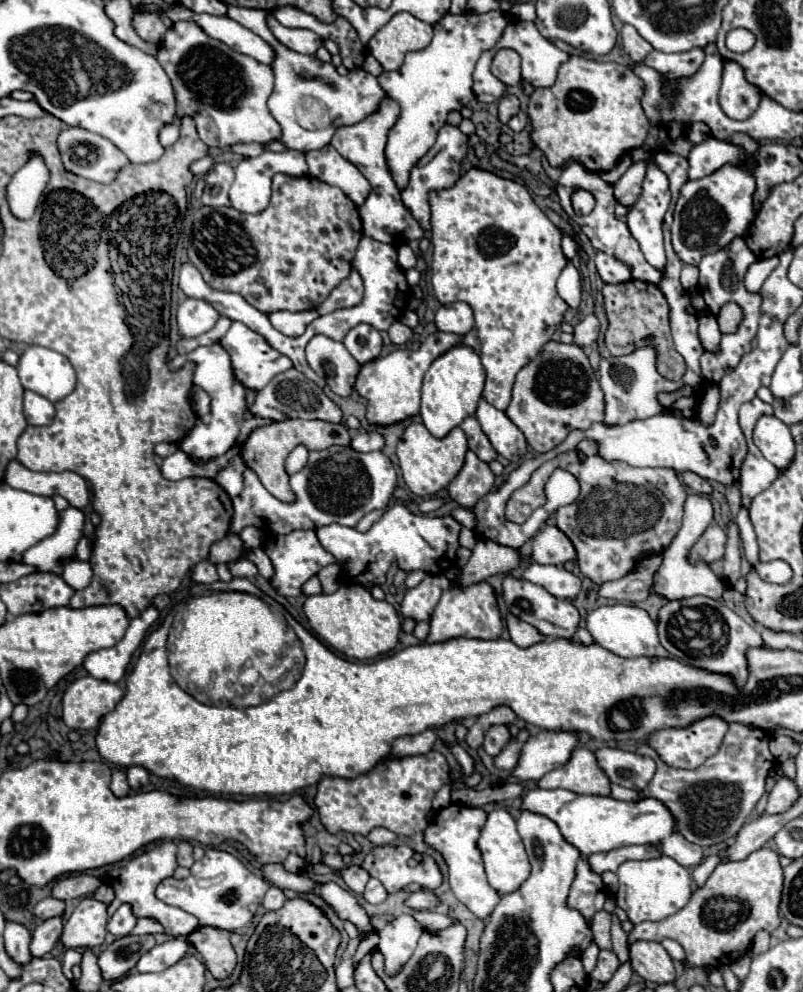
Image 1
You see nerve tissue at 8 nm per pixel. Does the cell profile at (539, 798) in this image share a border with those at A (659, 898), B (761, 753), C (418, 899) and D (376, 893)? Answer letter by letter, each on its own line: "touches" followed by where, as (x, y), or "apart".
A: touches (675, 860)
B: touches (675, 822)
C: apart
D: apart

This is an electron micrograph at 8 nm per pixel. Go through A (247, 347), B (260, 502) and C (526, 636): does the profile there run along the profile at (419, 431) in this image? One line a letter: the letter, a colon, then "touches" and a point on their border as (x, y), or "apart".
A: apart
B: touches (397, 470)
C: apart

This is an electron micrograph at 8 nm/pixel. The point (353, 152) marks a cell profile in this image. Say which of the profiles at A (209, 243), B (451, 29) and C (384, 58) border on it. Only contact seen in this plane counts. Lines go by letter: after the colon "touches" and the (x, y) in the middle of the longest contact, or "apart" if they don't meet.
A: touches (361, 220)
B: touches (387, 139)
C: apart

